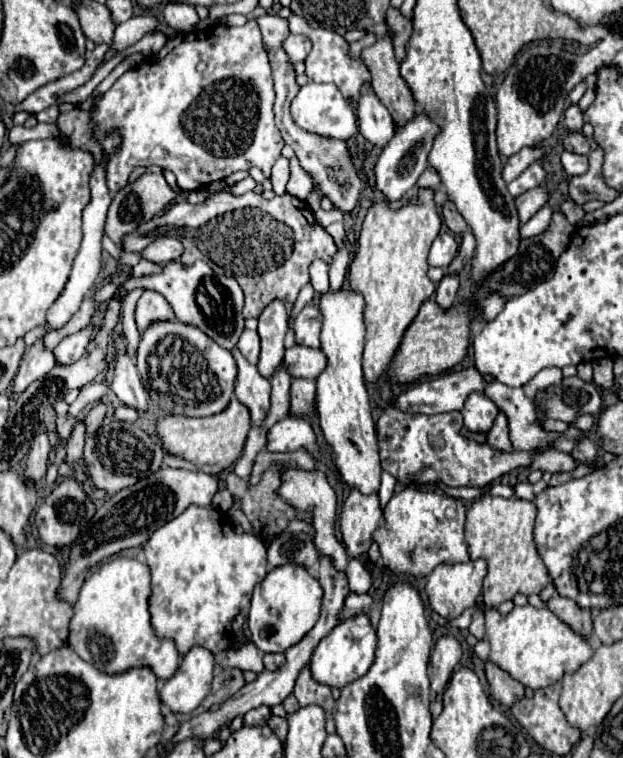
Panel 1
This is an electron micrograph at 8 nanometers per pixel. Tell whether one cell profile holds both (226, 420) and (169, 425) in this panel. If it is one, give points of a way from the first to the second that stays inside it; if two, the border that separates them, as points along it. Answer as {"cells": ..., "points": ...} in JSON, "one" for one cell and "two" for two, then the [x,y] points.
{"cells":"one","points":[[177,436]]}

